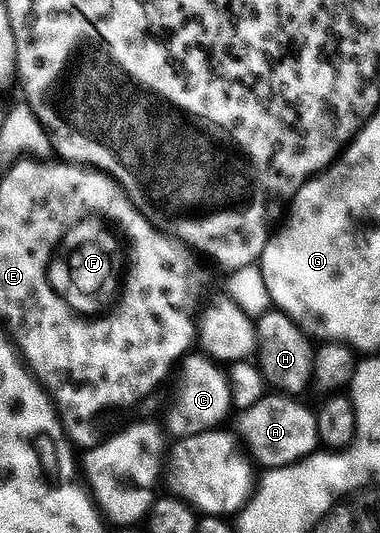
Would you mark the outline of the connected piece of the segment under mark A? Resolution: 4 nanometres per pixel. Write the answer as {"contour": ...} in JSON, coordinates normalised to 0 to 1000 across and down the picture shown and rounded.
{"contour":[[[718,734],[661,756],[661,764],[632,769],[621,780],[621,818],[639,829],[653,856],[679,874],[761,872],[768,865],[816,856],[837,841],[834,777],[824,767],[813,769],[779,743]]]}

